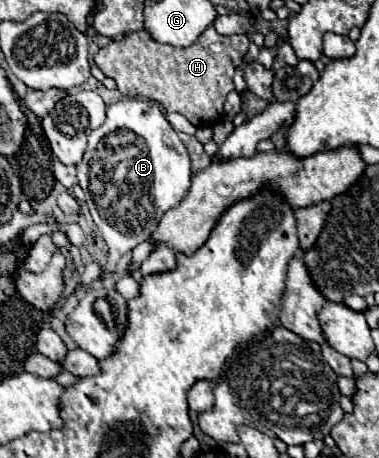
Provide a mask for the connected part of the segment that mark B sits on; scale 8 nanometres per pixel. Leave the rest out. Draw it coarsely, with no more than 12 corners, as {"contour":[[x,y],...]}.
{"contour":[[125,96],[77,170],[109,262],[191,184],[153,100]]}

